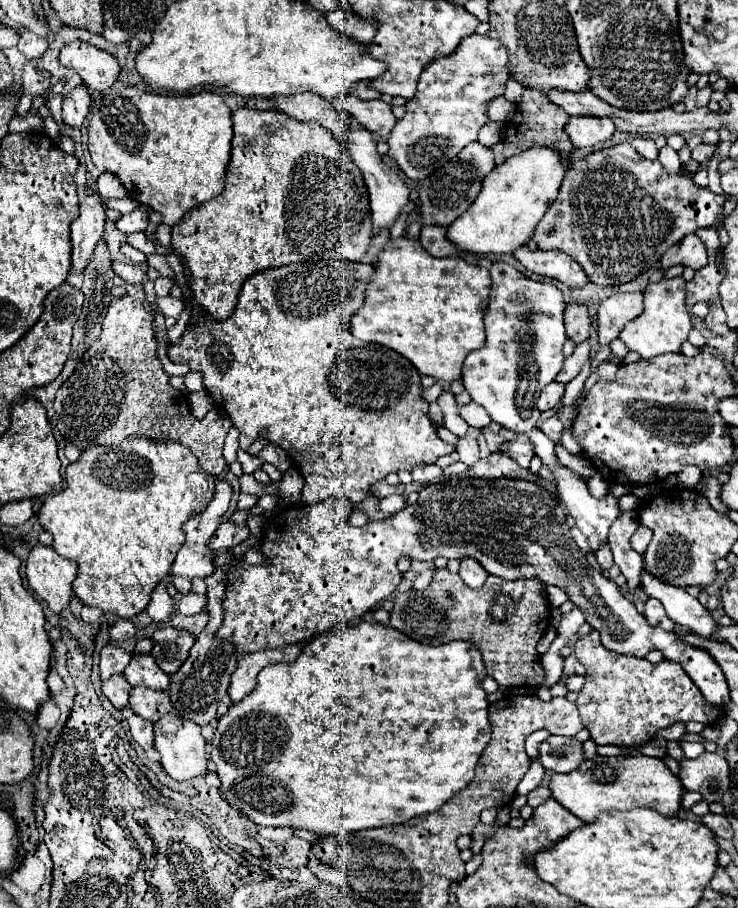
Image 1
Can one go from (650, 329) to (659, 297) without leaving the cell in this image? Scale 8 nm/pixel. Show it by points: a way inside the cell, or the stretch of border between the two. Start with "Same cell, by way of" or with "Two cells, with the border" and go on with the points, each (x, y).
Same cell, by way of (650, 324)

